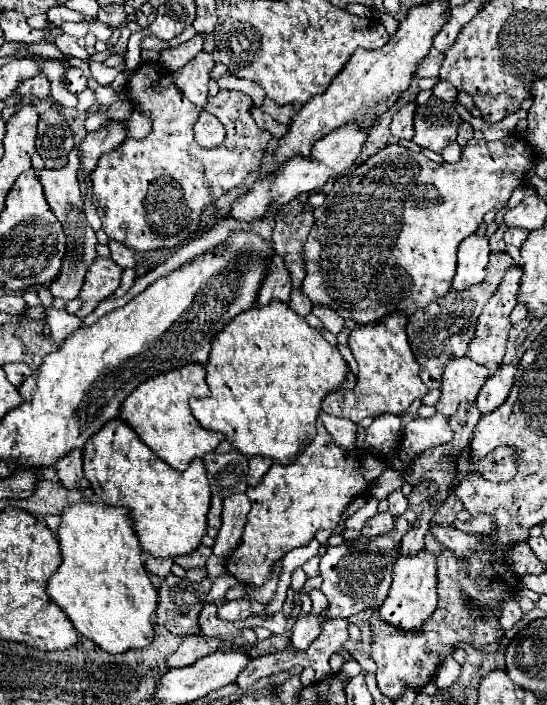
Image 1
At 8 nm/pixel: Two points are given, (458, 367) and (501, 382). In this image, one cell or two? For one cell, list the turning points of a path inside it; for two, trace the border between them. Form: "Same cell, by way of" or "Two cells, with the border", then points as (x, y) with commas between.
Two cells, with the border (475, 403), (483, 384), (492, 375), (501, 370), (502, 365)

